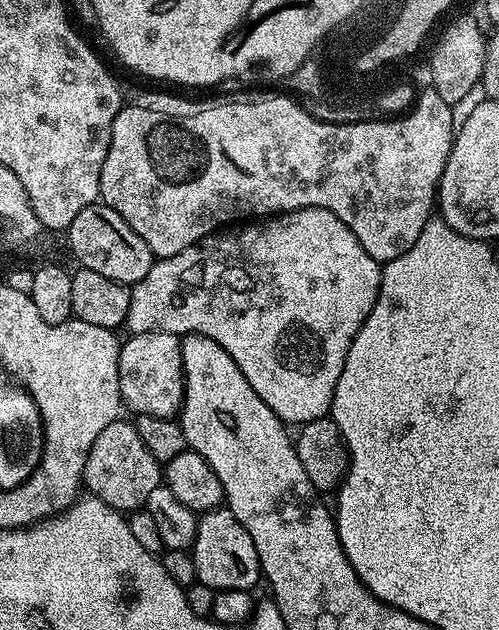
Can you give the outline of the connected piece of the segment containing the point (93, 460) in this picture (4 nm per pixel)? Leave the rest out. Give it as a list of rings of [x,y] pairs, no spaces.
[[[118,418],[94,438],[84,467],[83,487],[121,514],[143,509],[150,498],[150,490],[161,487],[162,464],[146,450],[146,442],[138,438],[135,423]]]

